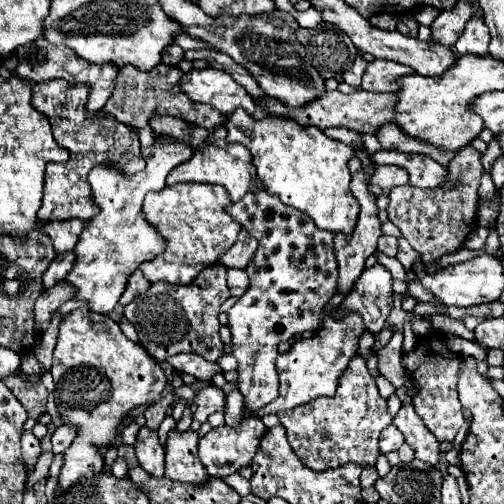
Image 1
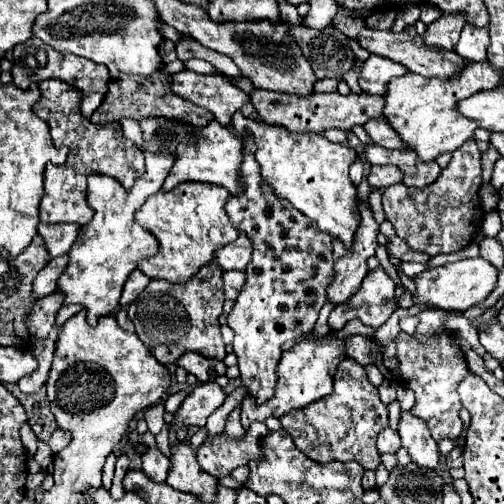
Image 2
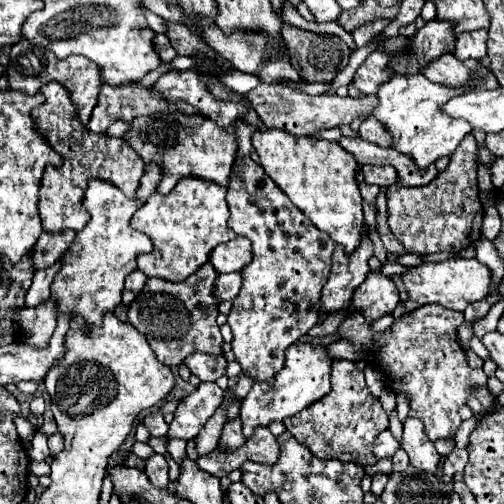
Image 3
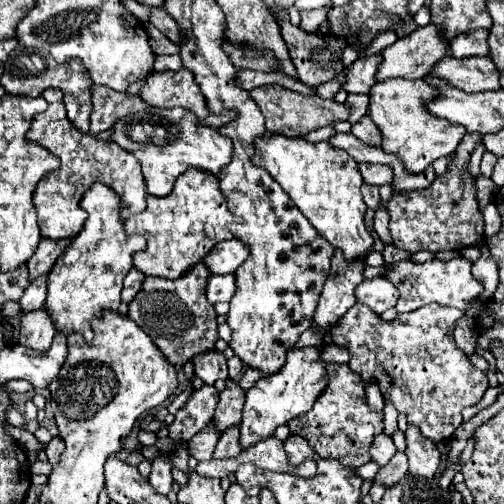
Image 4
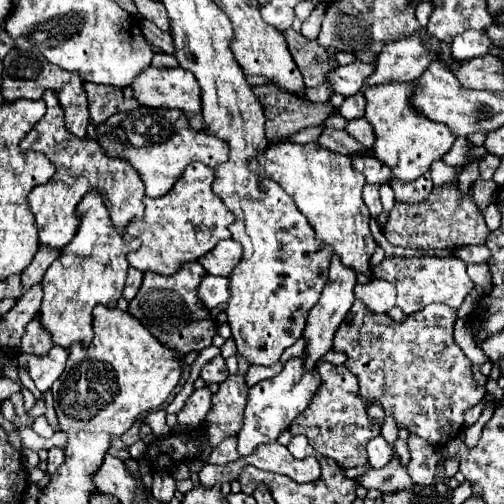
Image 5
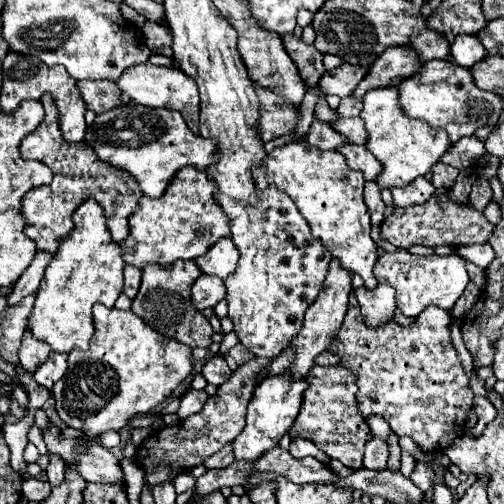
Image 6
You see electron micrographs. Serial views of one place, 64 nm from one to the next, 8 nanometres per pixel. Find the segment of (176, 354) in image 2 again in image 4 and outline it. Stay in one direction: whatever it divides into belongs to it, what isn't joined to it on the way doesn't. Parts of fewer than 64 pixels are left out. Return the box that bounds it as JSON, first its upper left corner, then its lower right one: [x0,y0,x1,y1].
[128,264,220,366]

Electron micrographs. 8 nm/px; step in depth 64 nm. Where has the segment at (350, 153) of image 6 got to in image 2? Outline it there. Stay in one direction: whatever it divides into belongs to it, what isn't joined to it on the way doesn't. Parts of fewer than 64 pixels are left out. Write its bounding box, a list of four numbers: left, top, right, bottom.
[368,166,404,188]

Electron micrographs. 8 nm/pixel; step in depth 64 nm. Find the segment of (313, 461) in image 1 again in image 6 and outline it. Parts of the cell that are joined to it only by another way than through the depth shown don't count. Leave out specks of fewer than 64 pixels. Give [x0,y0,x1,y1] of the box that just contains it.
[288,364,372,470]

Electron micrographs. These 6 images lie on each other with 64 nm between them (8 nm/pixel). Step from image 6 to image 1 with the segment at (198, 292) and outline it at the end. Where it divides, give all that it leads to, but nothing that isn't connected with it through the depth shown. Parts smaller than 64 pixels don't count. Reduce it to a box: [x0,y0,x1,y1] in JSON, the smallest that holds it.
[228,268,248,296]

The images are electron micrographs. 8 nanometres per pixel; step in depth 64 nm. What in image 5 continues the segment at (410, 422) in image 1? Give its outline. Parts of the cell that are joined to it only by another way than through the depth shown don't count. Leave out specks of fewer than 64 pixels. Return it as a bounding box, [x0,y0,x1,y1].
[408,436,442,486]

